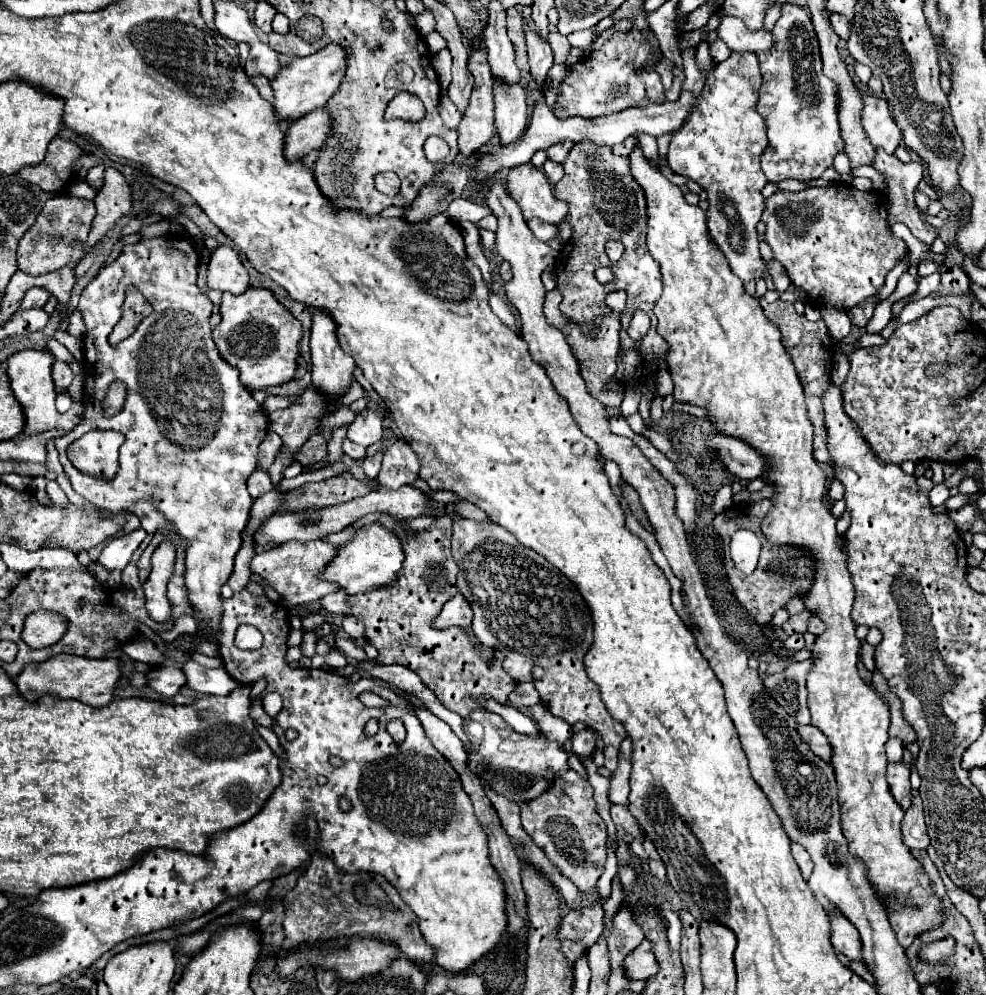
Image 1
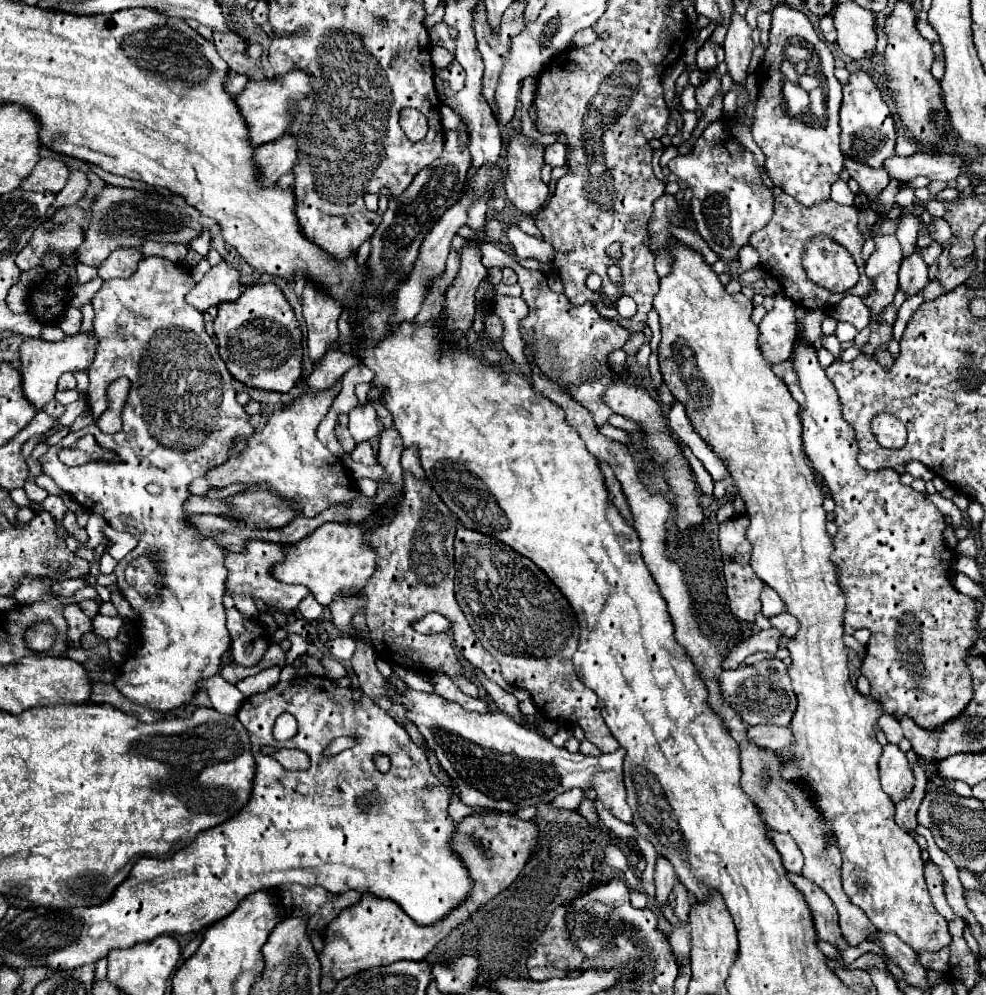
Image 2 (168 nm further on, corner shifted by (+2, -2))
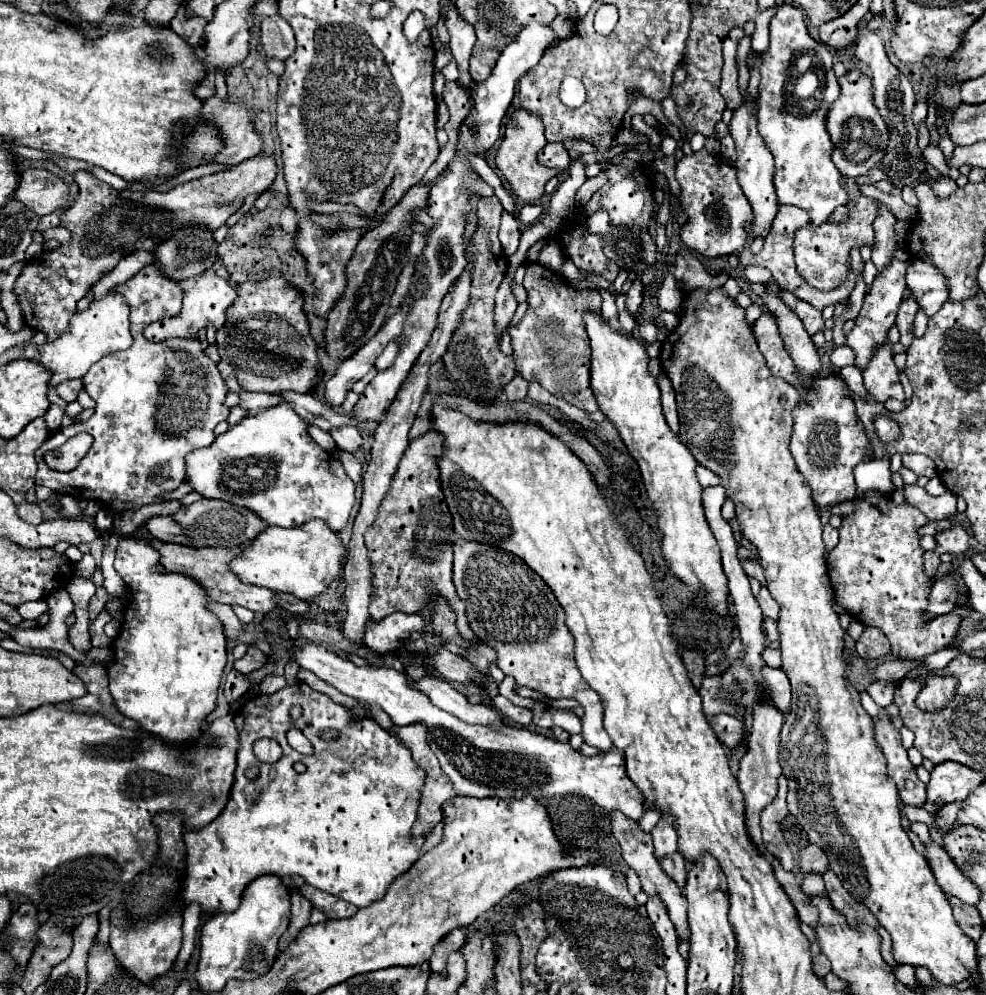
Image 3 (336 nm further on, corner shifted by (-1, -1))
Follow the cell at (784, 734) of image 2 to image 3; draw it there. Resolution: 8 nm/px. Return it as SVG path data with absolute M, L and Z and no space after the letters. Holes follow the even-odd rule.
M719 714L715 718L709 720L711 728L715 730L717 738L731 750L737 750L743 746L743 738L747 738L747 734L743 732L745 726L739 718L735 716L727 716L727 714Z

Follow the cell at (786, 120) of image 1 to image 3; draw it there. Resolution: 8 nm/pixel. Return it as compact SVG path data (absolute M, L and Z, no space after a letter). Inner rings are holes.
M791 4L777 6L775 16L771 18L771 44L769 50L761 54L761 84L759 84L759 98L757 98L757 114L759 114L759 134L763 136L765 144L769 146L775 158L775 190L779 204L793 204L809 212L809 218L815 226L823 224L831 212L849 202L845 188L841 186L841 174L831 160L835 150L831 136L827 134L827 112L831 104L841 96L839 82L833 72L833 54L825 44L819 44L811 38L803 10ZM801 52L815 52L819 56L819 64L825 64L827 70L827 84L823 90L823 102L817 110L801 112L801 110L785 110L785 82L787 82L787 68Z

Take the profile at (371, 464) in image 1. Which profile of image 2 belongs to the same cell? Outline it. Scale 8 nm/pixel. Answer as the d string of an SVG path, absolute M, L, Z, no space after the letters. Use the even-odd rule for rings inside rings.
M356 443L356 447L354 447L354 451L350 453L350 457L352 457L354 461L364 463L364 465L376 465L376 453L372 451L370 443Z

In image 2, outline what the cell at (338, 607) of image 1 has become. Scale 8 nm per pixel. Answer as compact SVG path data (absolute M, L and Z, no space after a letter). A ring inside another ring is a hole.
M306 595L304 599L302 599L302 603L298 605L298 611L302 613L302 617L306 619L306 621L314 621L314 619L318 619L320 615L322 615L322 605L320 603L316 603L316 599L312 597L312 595Z

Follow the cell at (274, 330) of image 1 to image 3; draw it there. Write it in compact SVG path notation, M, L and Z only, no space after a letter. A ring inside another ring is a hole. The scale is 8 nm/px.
M283 278L261 282L243 282L237 286L237 300L227 310L227 322L217 330L221 360L235 368L243 390L249 392L309 392L319 382L321 364L315 354L315 342L309 336L309 324L303 312L303 298ZM273 344L291 344L289 348L271 350ZM285 350L285 352L283 352ZM293 354L293 356L289 356Z

